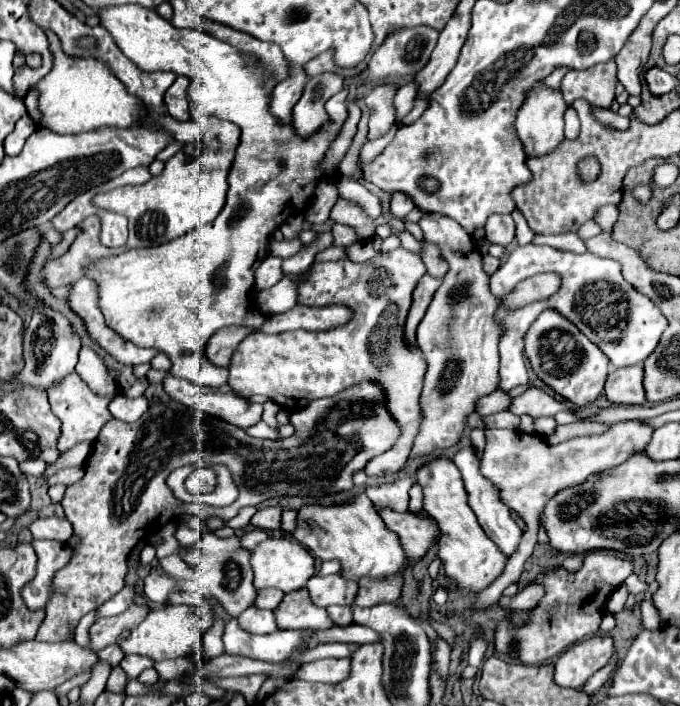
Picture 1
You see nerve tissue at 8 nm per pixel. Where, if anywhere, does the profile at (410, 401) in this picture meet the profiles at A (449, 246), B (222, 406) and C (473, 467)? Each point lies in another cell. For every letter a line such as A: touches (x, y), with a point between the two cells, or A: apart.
A: touches (421, 422)
B: touches (235, 392)
C: apart

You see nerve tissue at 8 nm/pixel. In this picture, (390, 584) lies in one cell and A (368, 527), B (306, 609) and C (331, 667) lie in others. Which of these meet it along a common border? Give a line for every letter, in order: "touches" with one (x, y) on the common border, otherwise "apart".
A: touches (379, 577)
B: apart
C: apart

